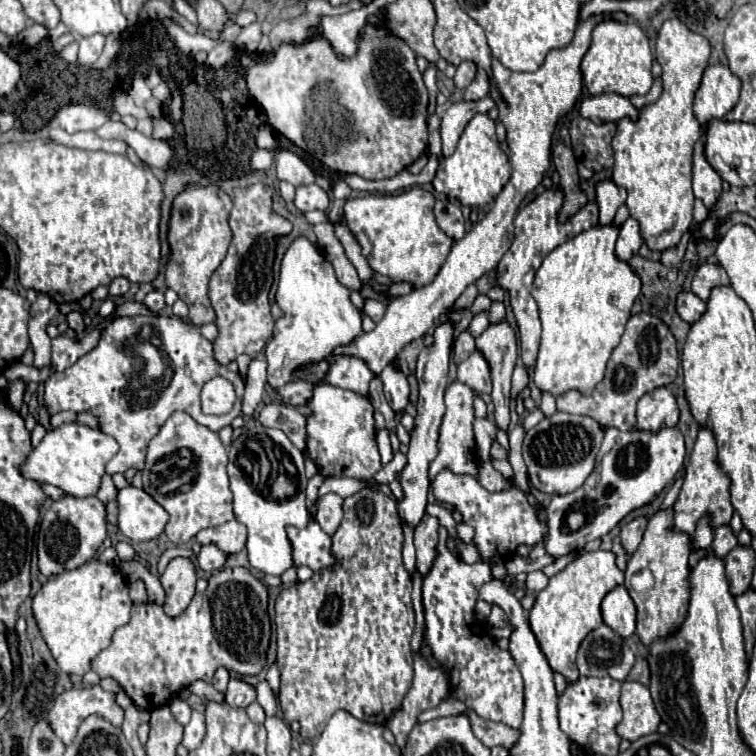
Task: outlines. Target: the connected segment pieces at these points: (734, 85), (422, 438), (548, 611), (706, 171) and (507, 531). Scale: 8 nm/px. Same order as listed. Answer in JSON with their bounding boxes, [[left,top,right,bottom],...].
[[694,65,740,125],[398,323,452,527],[528,551,624,683],[692,139,722,207],[432,471,548,561]]

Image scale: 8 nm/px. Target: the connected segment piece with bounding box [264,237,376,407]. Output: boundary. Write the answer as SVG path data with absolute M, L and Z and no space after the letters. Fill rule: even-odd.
M298 237L282 259L276 303L284 311L284 317L276 321L274 335L270 343L266 343L264 353L268 363L268 383L282 399L282 403L296 407L308 405L308 399L312 399L312 391L320 383L332 383L334 387L356 391L356 395L368 397L368 385L376 375L368 369L366 361L354 355L334 353L336 347L348 345L364 333L360 311L350 301L350 289L336 279L332 265L304 237ZM320 361L328 361L330 365L320 381L306 383L304 379L294 377L294 373Z

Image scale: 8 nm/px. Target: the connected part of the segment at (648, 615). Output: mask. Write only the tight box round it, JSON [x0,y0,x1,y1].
[626,509,690,647]

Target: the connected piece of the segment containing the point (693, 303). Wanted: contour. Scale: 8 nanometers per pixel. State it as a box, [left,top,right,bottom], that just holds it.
[676,293,706,325]

